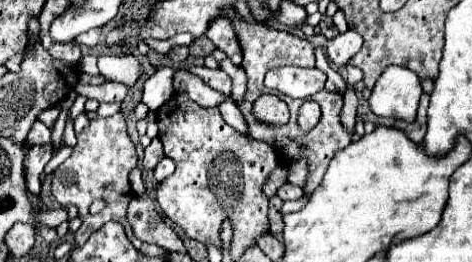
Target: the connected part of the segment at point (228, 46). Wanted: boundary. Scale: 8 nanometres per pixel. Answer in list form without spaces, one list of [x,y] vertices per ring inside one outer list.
[[[218,17],[216,21],[212,21],[206,37],[208,37],[218,49],[222,49],[222,51],[230,57],[230,61],[232,61],[234,65],[240,65],[240,63],[242,63],[242,45],[240,45],[240,41],[238,41],[238,35],[234,33],[234,25],[232,25],[230,19]]]

